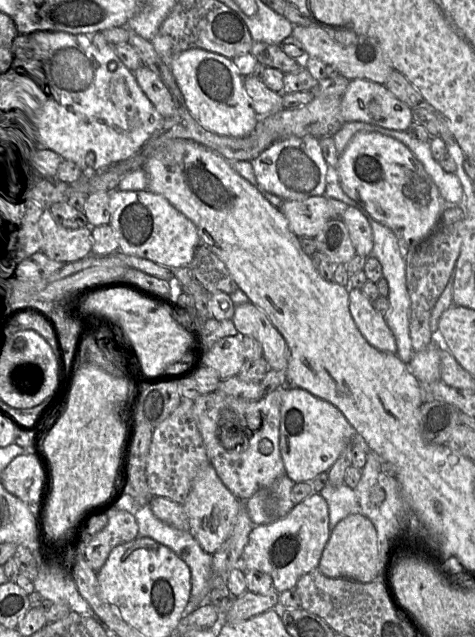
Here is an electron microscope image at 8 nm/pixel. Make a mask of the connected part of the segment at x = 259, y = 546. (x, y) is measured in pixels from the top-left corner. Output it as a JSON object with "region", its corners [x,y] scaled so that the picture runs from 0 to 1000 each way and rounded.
{"region":[[[655,776],[621,791],[617,799],[583,818],[533,826],[505,876],[507,893],[543,895],[573,906],[577,925],[589,932],[623,922],[627,911],[642,901],[669,892],[680,863],[695,845],[693,801],[686,785],[674,777]]]}

